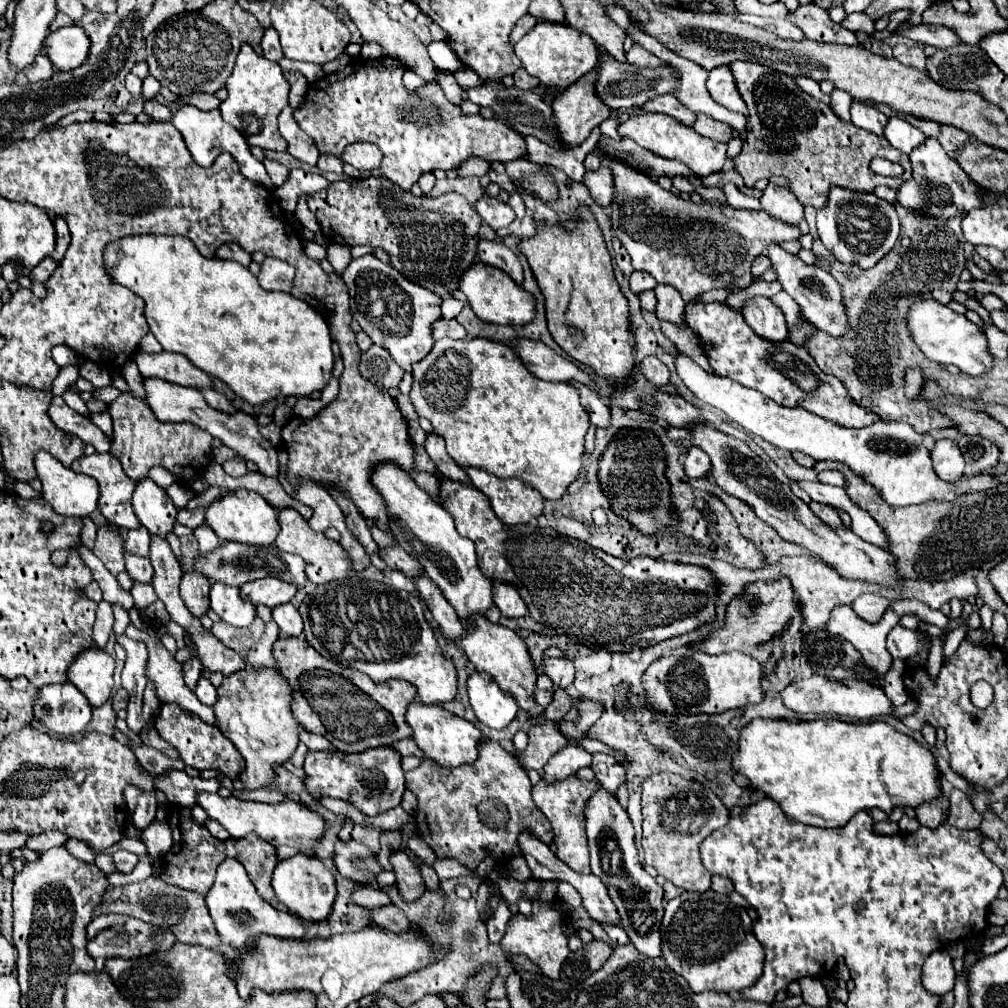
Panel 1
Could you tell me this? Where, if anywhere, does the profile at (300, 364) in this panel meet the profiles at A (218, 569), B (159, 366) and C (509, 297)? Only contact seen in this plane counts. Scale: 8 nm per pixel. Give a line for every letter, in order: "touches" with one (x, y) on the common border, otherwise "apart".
A: apart
B: touches (190, 361)
C: apart

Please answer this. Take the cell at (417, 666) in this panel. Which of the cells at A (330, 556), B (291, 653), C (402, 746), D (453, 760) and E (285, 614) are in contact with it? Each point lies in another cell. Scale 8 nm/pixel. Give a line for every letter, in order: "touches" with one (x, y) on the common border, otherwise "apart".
A: touches (336, 580)
B: touches (357, 669)
C: apart
D: touches (427, 704)
E: touches (301, 620)

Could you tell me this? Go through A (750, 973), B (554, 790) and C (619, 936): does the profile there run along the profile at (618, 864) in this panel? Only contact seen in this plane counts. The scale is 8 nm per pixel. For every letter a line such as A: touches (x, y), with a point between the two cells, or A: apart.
A: touches (660, 930)
B: touches (585, 829)
C: touches (624, 931)

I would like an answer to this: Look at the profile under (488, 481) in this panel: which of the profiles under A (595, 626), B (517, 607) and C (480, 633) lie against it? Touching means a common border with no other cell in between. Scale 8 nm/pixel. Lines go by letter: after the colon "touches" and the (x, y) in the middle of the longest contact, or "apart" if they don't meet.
A: touches (493, 509)
B: apart
C: apart

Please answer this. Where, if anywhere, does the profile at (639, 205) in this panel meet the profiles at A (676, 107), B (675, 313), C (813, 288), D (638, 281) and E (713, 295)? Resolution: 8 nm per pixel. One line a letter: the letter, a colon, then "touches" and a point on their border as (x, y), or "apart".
A: apart
B: touches (676, 289)
C: touches (770, 244)
D: touches (649, 274)
E: touches (712, 289)

